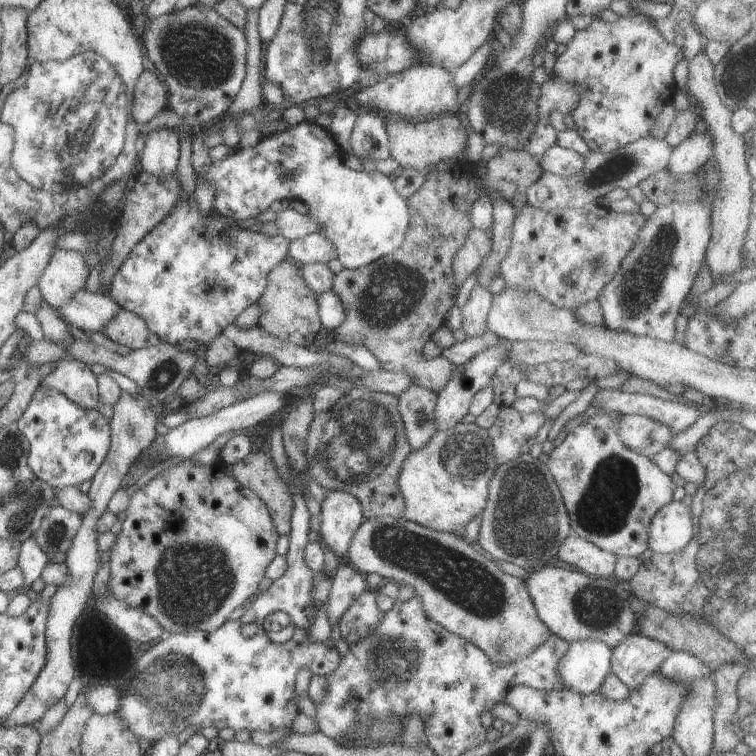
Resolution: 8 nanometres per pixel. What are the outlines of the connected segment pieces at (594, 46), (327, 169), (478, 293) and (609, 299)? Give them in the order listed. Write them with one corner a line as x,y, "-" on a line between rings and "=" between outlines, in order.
637,12
631,16
620,16
615,22
595,17
586,28
577,28
565,44
565,50
555,57
553,73
581,86
581,100
575,104
570,114
577,134
583,138
589,151
608,153
648,136
657,114
674,96
677,87
672,72
682,58
682,48
666,42
653,26
652,19
=
262,117
257,120
259,128
239,132
240,141
235,150
231,150
221,160
213,159
203,172
196,174
194,184
207,182
215,188
213,208
220,216
247,220
260,217
273,200
297,199
307,206
309,218
319,224
318,233
333,244
343,269
361,268
401,246
408,227
409,213
405,199
397,194
387,175
374,171
359,172
347,167
343,162
344,152
333,136
313,120
304,120
289,125
282,132
262,137
261,130
268,119
=
474,284
465,304
460,308
460,327
467,337
479,336
487,331
487,313
492,303
492,294
479,284
=
703,194
692,203
658,207
637,232
637,242
621,260
613,278
597,294
603,325
637,336
671,341
680,306
703,264
710,237
712,202

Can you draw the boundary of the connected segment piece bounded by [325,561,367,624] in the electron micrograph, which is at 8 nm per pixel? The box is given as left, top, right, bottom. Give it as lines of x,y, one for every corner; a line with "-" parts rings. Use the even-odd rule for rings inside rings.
341,561
333,575
333,582
325,604
325,616
330,624
338,624
343,612
351,606
351,602
367,590
366,581
359,571
353,570
347,562

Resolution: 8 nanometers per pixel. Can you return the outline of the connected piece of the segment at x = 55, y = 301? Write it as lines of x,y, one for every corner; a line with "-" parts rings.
54,249
36,282
39,297
51,308
59,308
83,288
89,271
84,254
76,250

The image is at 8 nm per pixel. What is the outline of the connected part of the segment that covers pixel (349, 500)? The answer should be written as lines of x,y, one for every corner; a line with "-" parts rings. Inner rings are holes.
343,490
327,491
320,505
318,535
323,546
341,560
349,548
353,532
365,519
362,505
355,496

